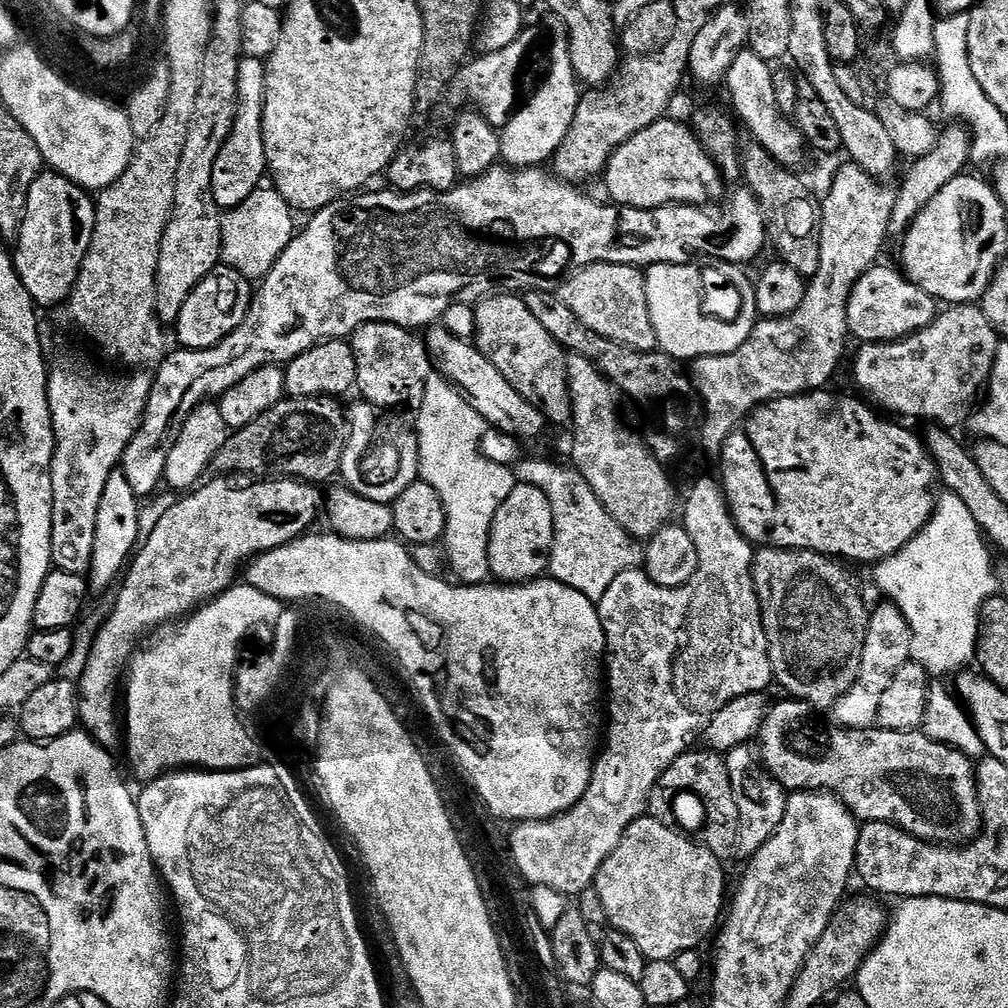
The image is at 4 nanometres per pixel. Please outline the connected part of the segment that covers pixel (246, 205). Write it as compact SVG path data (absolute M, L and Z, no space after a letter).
M261 186L238 207L227 209L221 215L221 245L226 248L234 246L232 262L235 267L246 268L249 277L262 278L273 268L295 236L296 225L294 226L292 216L294 217L293 209L289 207L275 187Z

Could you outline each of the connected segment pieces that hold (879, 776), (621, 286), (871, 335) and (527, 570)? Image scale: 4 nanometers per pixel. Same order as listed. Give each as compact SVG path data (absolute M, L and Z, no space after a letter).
M785 699L785 704L778 703L771 709L770 715L764 722L764 727L759 732L759 739L762 741L764 749L764 764L767 765L773 778L786 790L792 792L830 792L837 796L848 809L852 811L853 816L860 822L871 822L873 820L882 820L886 824L895 824L902 831L908 832L911 836L916 836L924 840L927 844L942 844L945 846L963 846L972 843L982 831L982 809L980 806L980 793L978 791L978 776L972 773L974 768L973 761L967 756L963 756L957 748L951 748L949 744L937 744L932 746L932 739L925 736L923 731L913 730L910 732L895 732L889 728L879 726L872 727L863 731L849 730L844 727L831 726L832 728L823 728L818 721L812 720L813 709L809 705L795 699Z
M592 264L588 268L581 268L575 276L565 279L564 283L558 289L560 300L572 311L574 315L590 329L600 336L605 336L608 340L613 340L615 344L624 344L627 348L635 348L638 352L655 352L658 345L656 343L656 335L654 334L654 326L650 322L650 306L646 302L646 282L644 281L645 273L634 264Z
M880 266L873 267L870 272L852 289L848 299L848 331L857 341L866 344L885 344L891 340L901 340L903 336L912 336L926 326L934 323L938 315L938 301L926 290L907 282L888 284L884 288L884 272Z
M517 483L493 520L489 536L489 570L500 582L527 582L549 571L549 549L555 536L554 514L542 489Z

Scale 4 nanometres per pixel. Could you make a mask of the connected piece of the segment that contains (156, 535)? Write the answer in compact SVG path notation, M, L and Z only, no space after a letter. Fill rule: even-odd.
M216 478L220 480L209 479L207 482L201 483L195 490L189 491L187 494L181 495L177 504L172 504L160 517L156 520L156 525L152 528L152 533L143 537L142 543L137 547L134 555L131 557L130 563L127 565L126 571L122 576L122 583L119 585L120 593L116 596L116 605L112 608L112 613L108 616L108 621L100 628L100 633L96 636L96 641L92 644L92 649L88 652L88 661L84 664L84 673L78 679L78 695L80 698L80 712L78 720L81 725L99 743L105 746L112 746L116 740L116 732L118 736L118 685L122 680L122 670L127 669L129 660L132 659L134 653L137 651L138 645L151 633L153 630L160 630L165 627L167 620L175 621L177 618L187 617L189 614L196 611L197 608L205 605L210 600L222 595L228 588L233 587L236 576L236 571L249 563L250 558L261 556L263 552L274 550L283 544L289 544L290 541L296 540L299 536L305 535L309 531L308 528L316 520L316 507L321 507L322 496L315 492L311 483L303 480L290 480L287 478L260 478L255 482L248 482L252 484L235 484L235 479L232 478Z

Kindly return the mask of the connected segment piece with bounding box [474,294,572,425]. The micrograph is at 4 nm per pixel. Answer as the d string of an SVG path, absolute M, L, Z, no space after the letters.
M516 294L487 296L475 305L474 343L487 360L553 425L568 424L572 418L572 392L568 389L568 361L565 349L530 314L523 298Z

